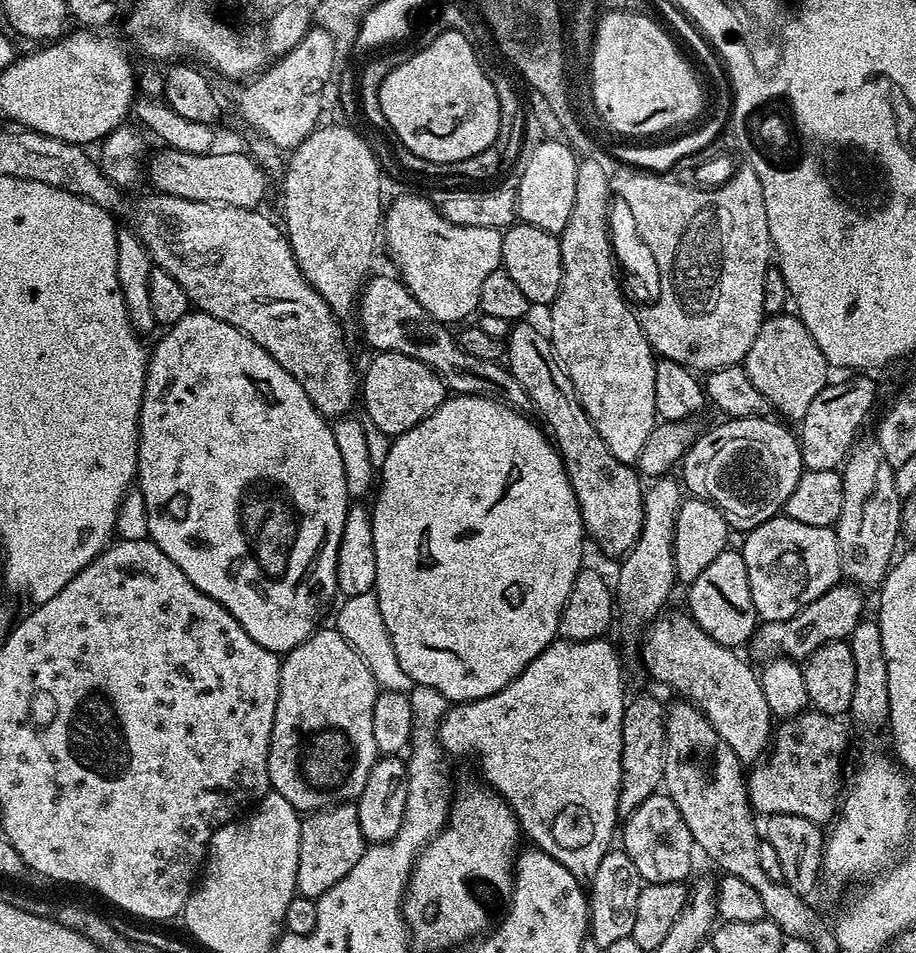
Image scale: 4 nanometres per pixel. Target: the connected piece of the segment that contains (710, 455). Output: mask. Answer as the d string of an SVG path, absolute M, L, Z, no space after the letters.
M751 416L737 420L725 419L723 421L725 424L714 425L709 432L701 431L679 465L678 472L681 472L679 475L682 477L683 487L687 491L689 488L692 491L689 493L693 497L703 497L716 505L726 518L729 529L751 530L762 526L762 522L781 515L784 503L790 498L790 494L794 494L794 486L798 486L800 477L806 471L797 433L793 429L791 432L787 428L789 427L787 423L772 419L768 416Z

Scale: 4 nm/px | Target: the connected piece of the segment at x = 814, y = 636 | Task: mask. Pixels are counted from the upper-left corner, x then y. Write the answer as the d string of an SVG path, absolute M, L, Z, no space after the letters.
M837 582L833 588L826 590L810 606L806 606L798 614L788 620L770 620L761 623L752 635L750 648L765 658L789 657L796 662L807 661L818 646L835 640L847 640L852 635L854 626L865 615L865 593L851 582Z

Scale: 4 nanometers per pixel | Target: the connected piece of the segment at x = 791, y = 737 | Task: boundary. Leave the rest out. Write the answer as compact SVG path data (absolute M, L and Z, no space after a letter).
M805 710L785 719L780 724L781 728L779 725L775 729L766 759L757 763L746 776L748 800L761 817L798 814L798 818L810 818L824 826L837 815L838 801L842 796L840 767L844 764L844 751L848 748L844 722L824 712Z

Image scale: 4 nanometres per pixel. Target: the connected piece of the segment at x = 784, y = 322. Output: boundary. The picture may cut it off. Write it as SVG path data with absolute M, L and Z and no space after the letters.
M772 314L764 319L750 350L744 355L742 367L773 409L777 413L780 411L781 417L789 416L784 418L792 422L799 422L804 417L810 402L814 402L830 383L830 366L822 350L818 350L818 342L814 342L810 330L806 330L795 314Z

